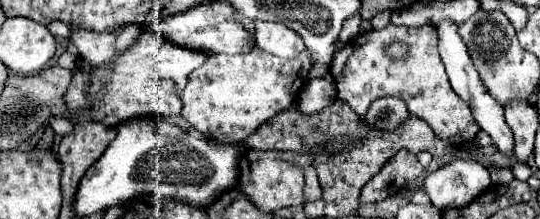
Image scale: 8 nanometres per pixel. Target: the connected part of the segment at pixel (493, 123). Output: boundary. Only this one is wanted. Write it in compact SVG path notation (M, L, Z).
M443 19L439 21L437 25L437 33L439 33L439 53L441 53L441 59L445 63L445 69L447 69L447 75L449 75L449 81L451 81L451 87L453 91L471 107L471 113L475 117L475 121L479 123L479 127L483 131L487 131L493 139L493 145L501 151L501 153L511 153L513 151L513 133L509 129L509 125L505 123L505 117L503 117L503 107L497 103L497 99L493 99L489 95L489 91L485 91L485 83L481 83L481 77L477 75L477 69L473 67L473 61L467 53L467 47L465 43L461 41L459 33L457 33L457 23L455 21L449 21L449 19Z

